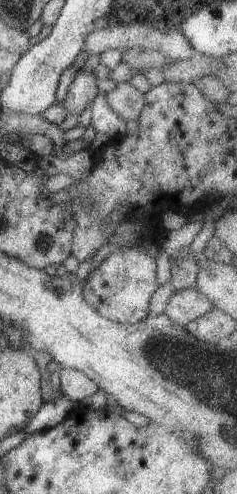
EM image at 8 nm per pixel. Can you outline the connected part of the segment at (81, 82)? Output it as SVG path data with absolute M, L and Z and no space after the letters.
M82 69L76 72L68 94L62 102L67 110L67 116L72 116L74 112L81 114L90 104L93 104L99 94L96 78L94 72L84 72Z

